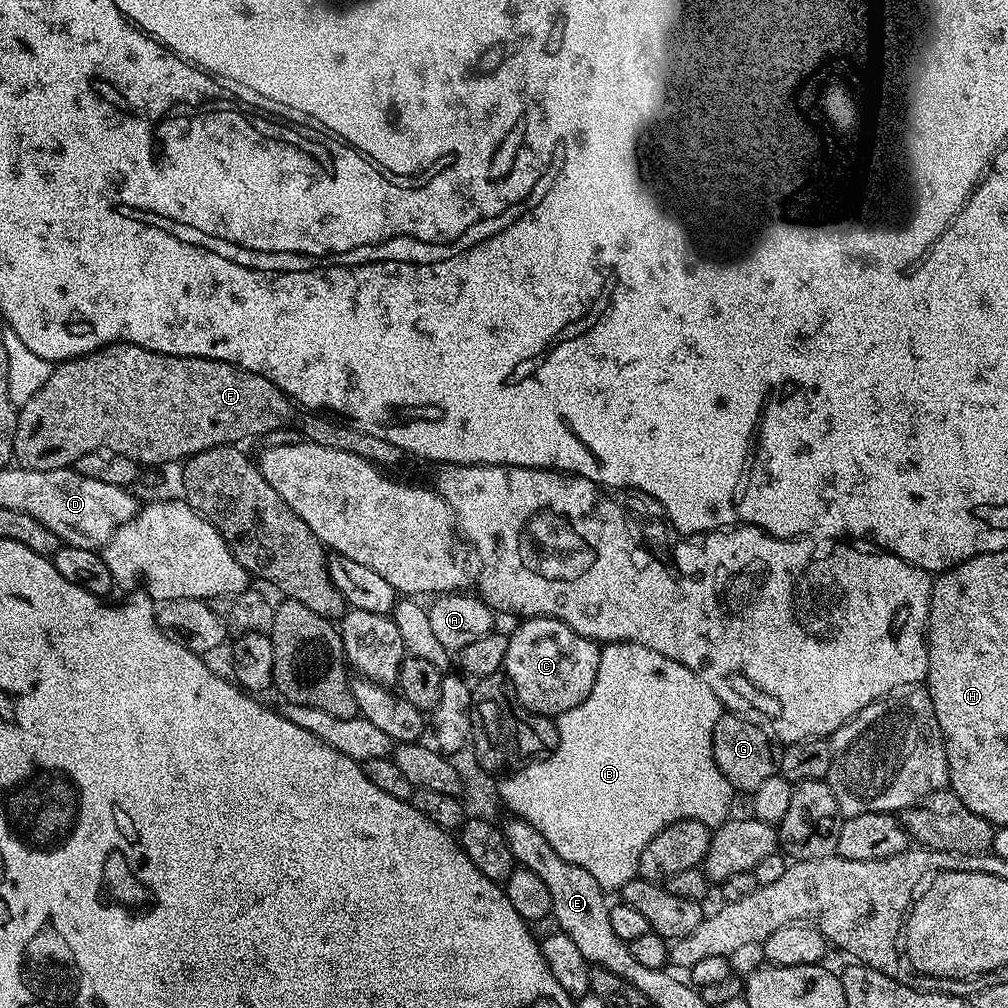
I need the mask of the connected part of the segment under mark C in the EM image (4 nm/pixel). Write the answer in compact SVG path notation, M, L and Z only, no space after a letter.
M529 616L517 624L520 625L513 632L507 633L502 672L516 691L520 705L539 716L553 718L558 718L566 710L574 710L594 686L601 645L578 635L569 624L552 616Z

